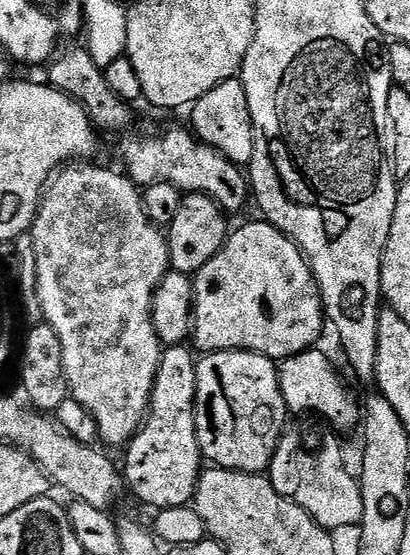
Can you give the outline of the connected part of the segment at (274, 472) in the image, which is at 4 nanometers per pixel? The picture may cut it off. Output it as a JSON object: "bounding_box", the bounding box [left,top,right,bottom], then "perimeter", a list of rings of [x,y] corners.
{"bounding_box":[267,438,363,533],"perimeter":[[[286,438],[269,462],[267,477],[280,495],[288,495],[330,533],[340,527],[356,528],[363,517],[363,493],[356,474],[349,472],[345,455],[335,440],[329,439],[321,451],[312,451],[297,439]]]}

